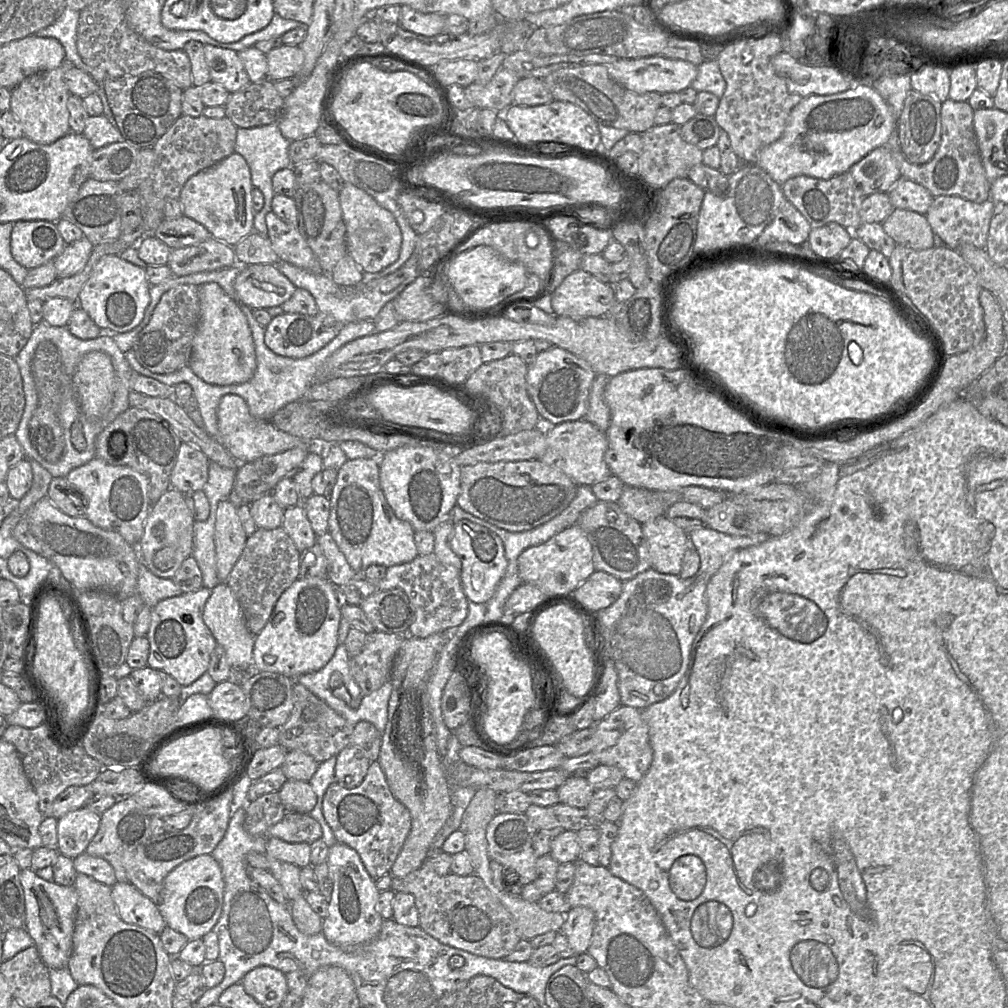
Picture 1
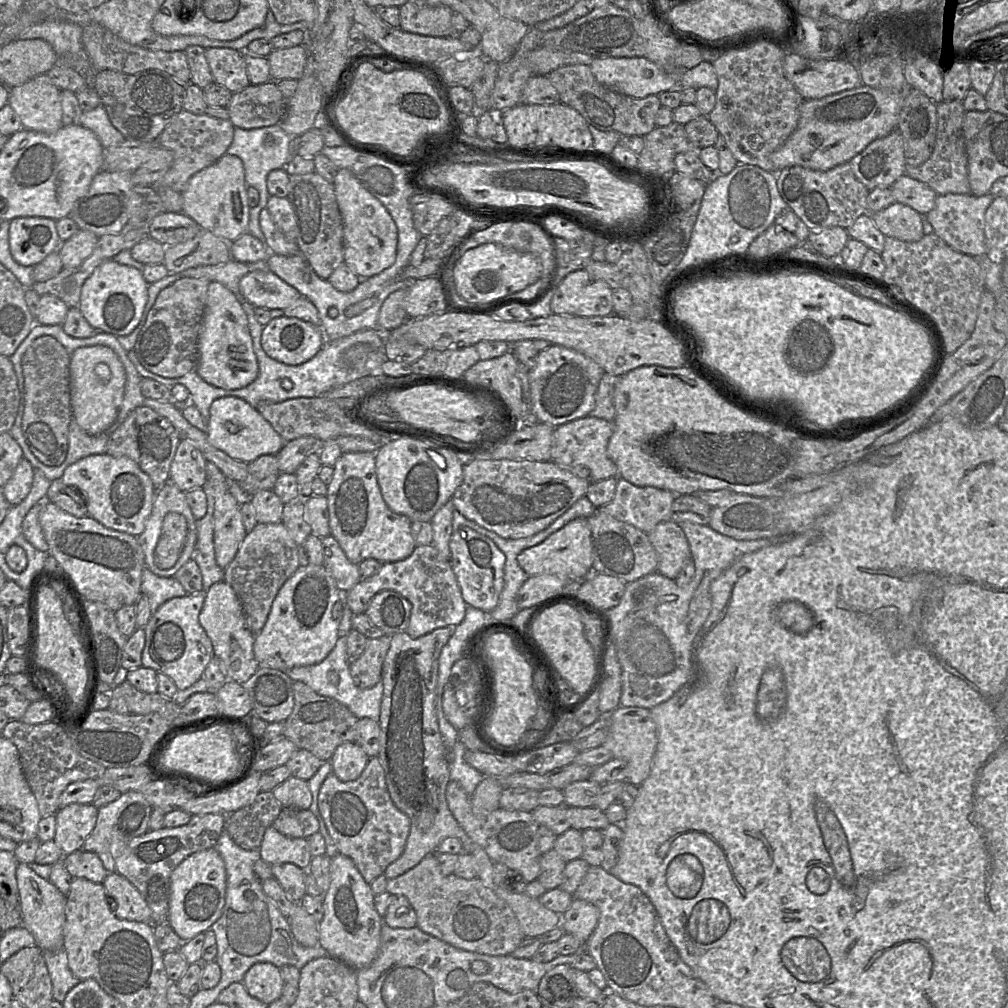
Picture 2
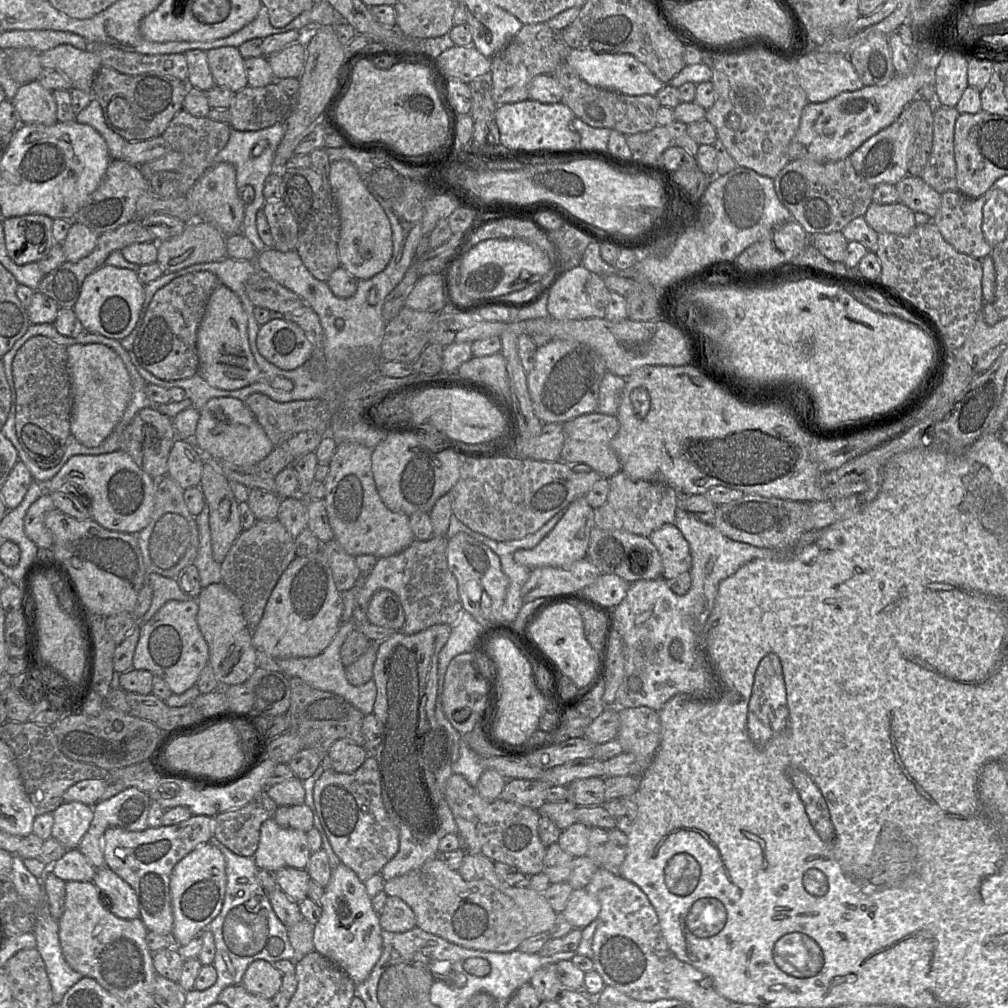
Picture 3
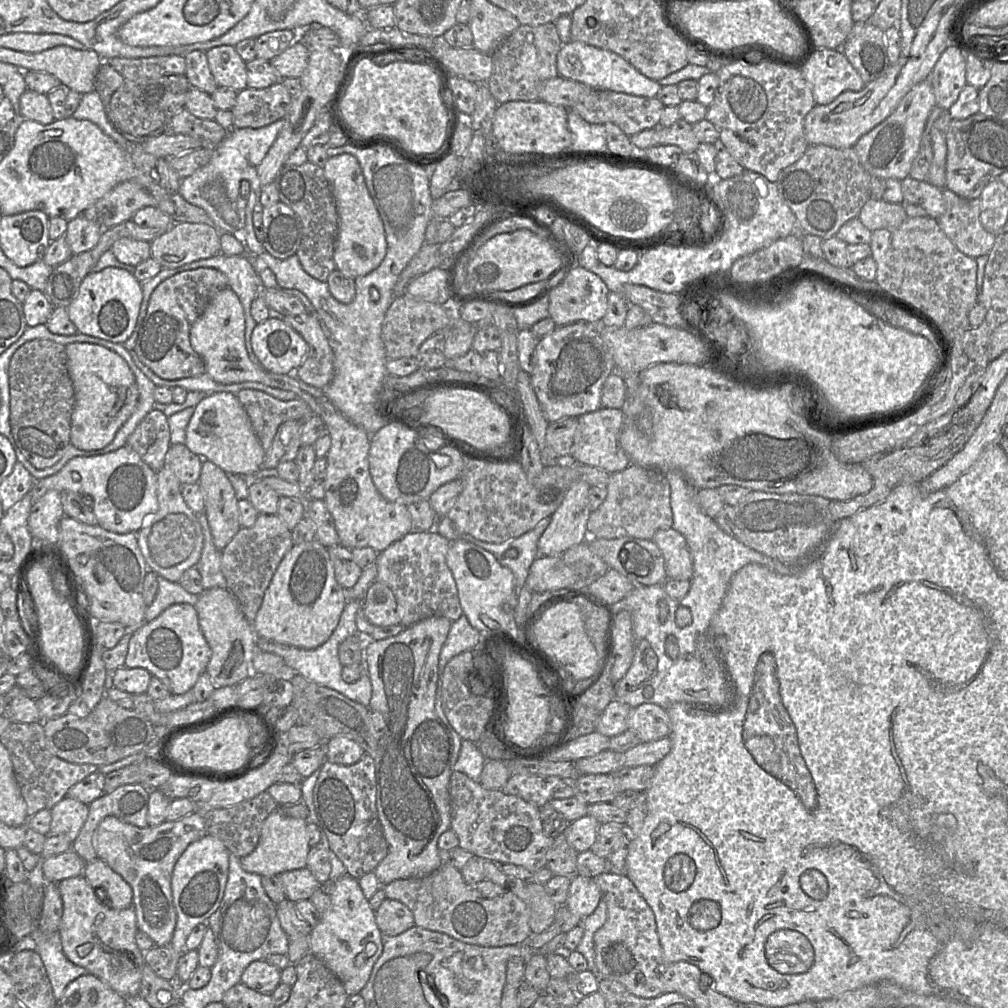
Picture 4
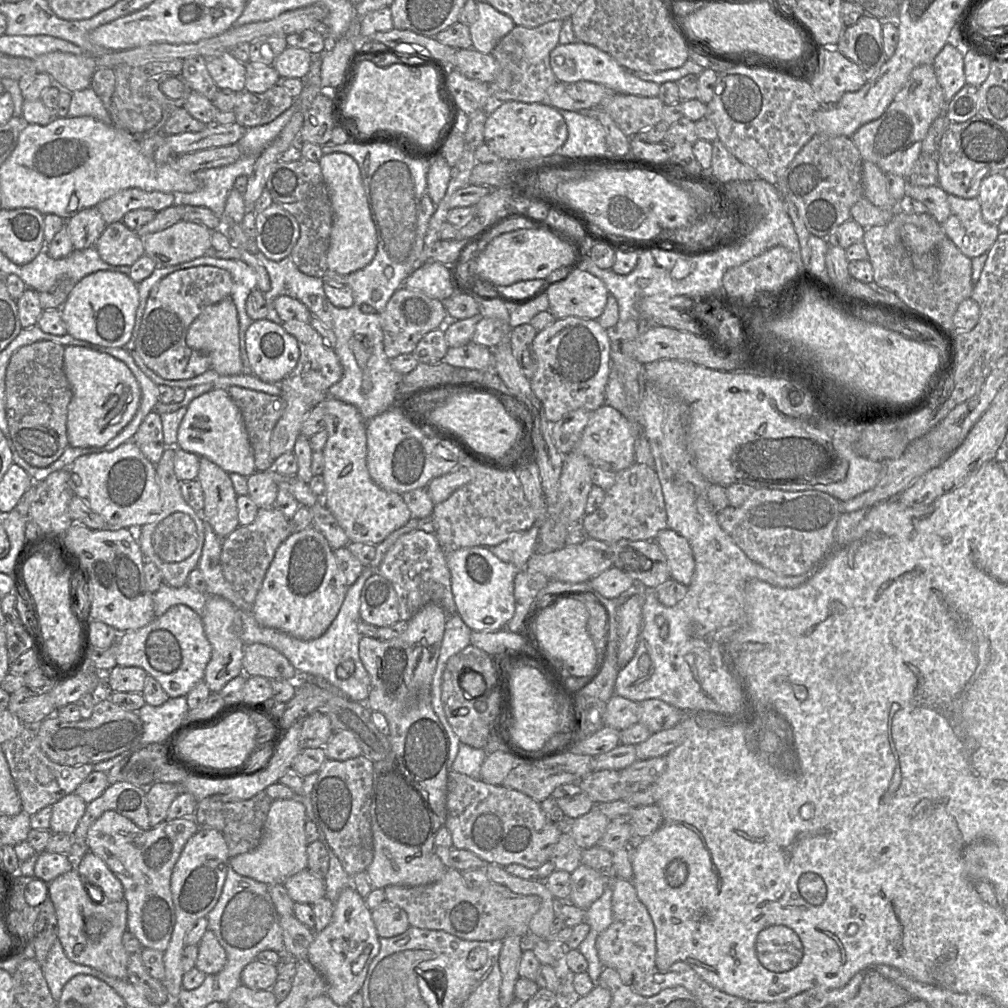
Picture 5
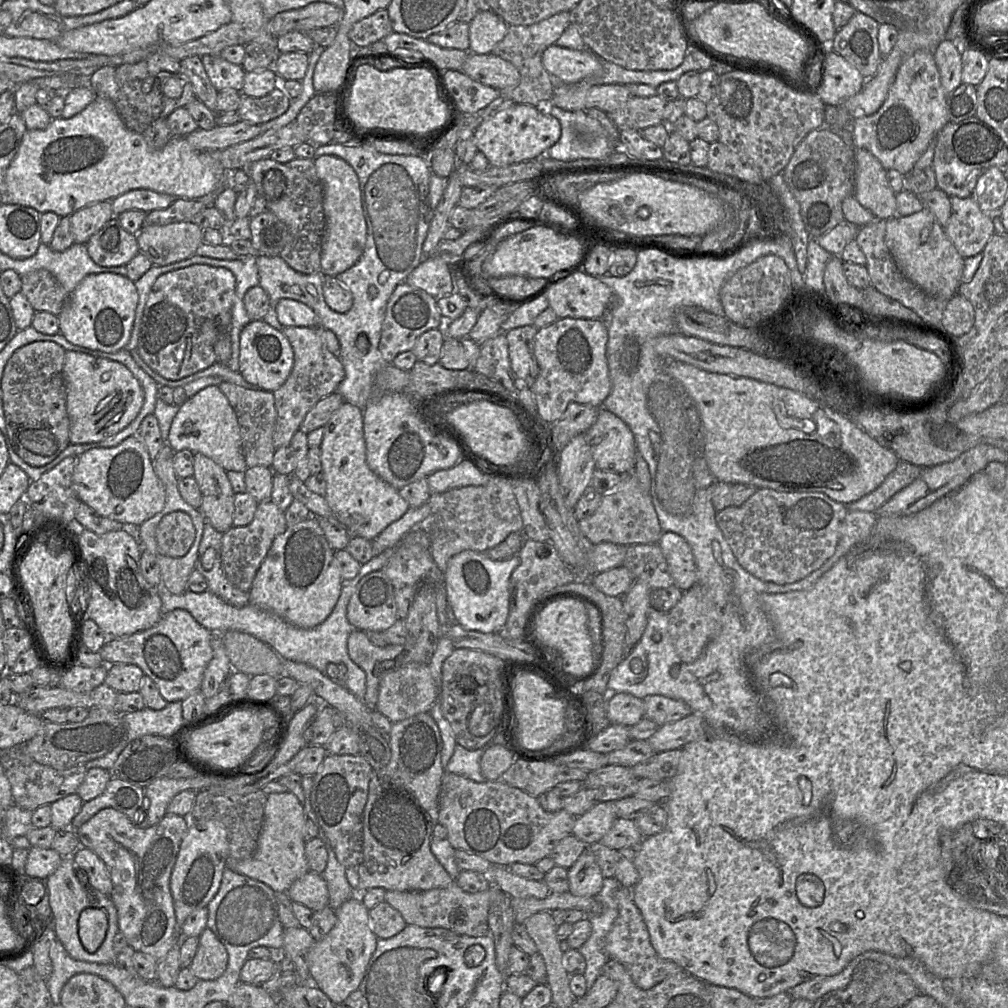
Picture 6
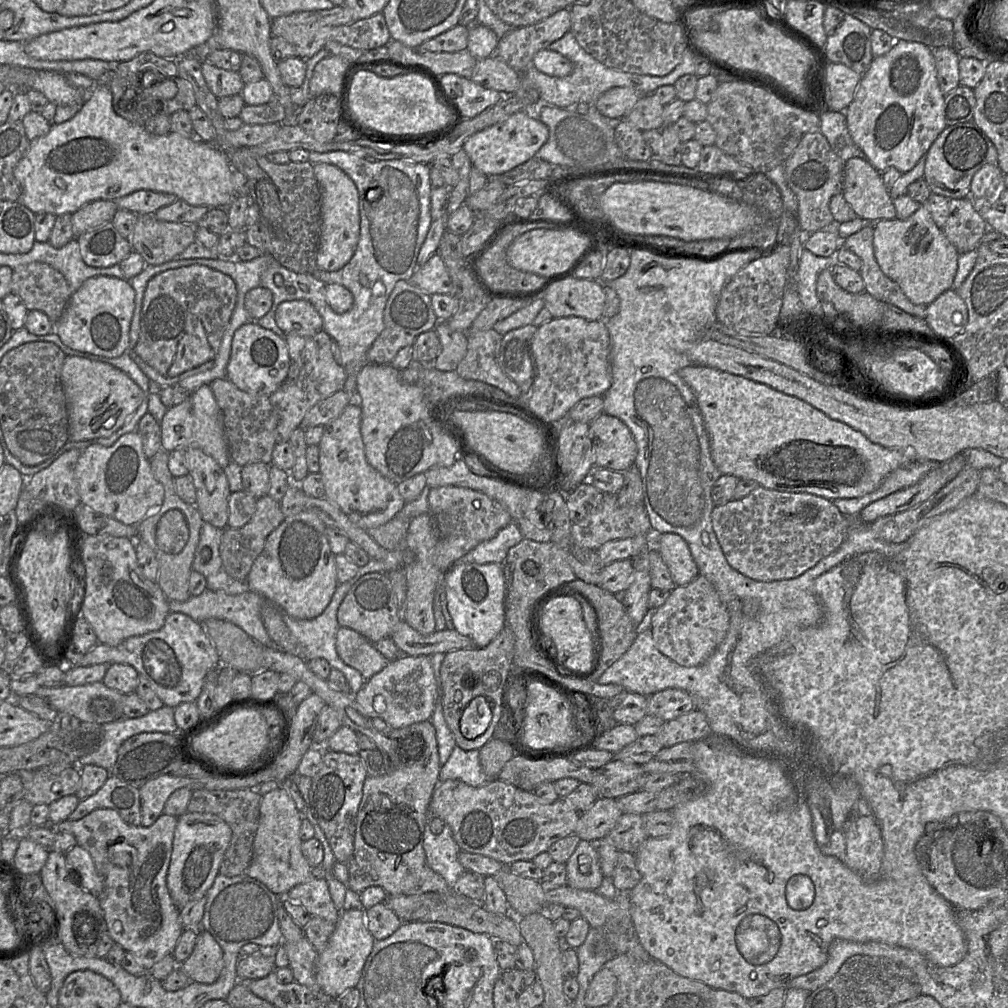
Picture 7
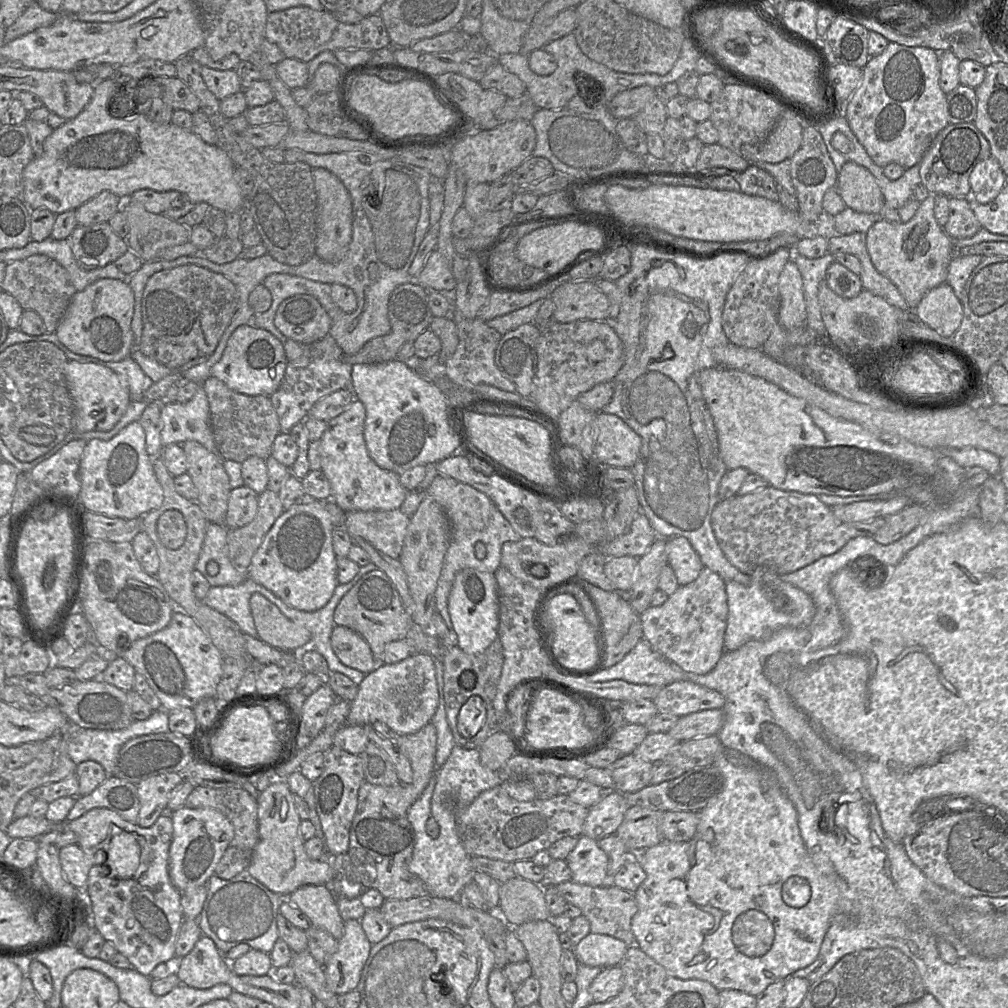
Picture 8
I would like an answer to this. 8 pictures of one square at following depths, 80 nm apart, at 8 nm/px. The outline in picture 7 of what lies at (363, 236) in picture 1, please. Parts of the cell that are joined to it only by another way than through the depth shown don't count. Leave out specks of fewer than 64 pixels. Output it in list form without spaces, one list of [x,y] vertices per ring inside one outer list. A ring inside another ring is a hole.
[[[328,163],[313,164],[321,191],[321,236],[317,252],[317,268],[334,272],[353,257],[360,237],[358,190],[352,179],[340,168]]]

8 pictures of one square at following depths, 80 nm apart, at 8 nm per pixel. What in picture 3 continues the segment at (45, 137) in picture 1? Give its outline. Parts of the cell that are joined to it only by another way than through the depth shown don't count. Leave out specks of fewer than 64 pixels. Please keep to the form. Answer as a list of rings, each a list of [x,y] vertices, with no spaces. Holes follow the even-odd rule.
[[[38,81],[21,85],[12,101],[20,124],[48,126],[58,122],[53,92],[44,88]]]

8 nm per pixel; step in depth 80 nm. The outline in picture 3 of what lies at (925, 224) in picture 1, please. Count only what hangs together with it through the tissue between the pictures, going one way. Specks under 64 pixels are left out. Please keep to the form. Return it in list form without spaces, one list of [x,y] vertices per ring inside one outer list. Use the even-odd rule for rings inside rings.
[[[872,202],[864,218],[877,233],[909,235],[917,226],[915,212],[901,202],[877,204]]]

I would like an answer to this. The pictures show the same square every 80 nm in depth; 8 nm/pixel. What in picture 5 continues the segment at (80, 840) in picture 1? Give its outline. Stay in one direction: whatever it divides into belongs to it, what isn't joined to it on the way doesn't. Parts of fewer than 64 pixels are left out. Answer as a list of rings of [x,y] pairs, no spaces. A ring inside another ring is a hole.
[[[75,793],[68,794],[54,803],[50,819],[52,833],[73,835],[86,810],[85,801]]]

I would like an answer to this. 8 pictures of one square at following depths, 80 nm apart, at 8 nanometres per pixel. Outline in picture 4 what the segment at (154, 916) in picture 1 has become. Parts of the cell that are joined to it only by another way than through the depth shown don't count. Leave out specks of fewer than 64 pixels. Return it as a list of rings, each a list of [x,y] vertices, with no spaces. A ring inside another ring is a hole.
[[[98,857],[85,863],[82,876],[94,890],[102,888],[106,891],[106,897],[100,901],[104,906],[122,910],[132,905],[132,888],[119,874]]]

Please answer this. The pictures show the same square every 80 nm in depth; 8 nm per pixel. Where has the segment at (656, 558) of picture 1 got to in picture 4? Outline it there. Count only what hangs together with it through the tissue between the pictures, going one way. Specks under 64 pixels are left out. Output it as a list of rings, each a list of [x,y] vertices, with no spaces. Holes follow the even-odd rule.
[[[671,527],[658,530],[652,540],[662,552],[667,579],[691,581],[693,563],[685,538]]]

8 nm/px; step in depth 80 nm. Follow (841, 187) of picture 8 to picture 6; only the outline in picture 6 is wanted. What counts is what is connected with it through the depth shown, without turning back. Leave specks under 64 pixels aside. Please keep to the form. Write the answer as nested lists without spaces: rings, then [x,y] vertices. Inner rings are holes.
[[[855,149],[853,196],[876,219],[888,220],[897,215],[896,193],[887,179],[887,170],[868,150]]]

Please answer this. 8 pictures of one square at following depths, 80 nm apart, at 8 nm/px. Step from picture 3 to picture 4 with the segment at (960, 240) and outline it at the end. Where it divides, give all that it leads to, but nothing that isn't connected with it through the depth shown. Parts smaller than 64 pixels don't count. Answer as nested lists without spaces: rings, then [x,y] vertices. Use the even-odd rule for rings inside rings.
[[[943,189],[945,212],[937,221],[943,232],[965,255],[976,258],[988,255],[996,236],[983,227],[980,220],[980,198],[963,198]]]

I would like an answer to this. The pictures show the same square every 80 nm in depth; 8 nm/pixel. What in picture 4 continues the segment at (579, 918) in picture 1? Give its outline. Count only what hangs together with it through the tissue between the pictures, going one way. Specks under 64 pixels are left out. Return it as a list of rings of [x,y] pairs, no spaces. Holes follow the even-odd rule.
[[[578,874],[572,876],[565,905],[580,919],[592,914],[601,899],[602,892],[594,878]]]

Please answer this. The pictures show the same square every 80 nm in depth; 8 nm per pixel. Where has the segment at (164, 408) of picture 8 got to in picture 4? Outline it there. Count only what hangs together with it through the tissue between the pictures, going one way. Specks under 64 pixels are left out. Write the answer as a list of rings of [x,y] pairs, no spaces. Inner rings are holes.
[[[215,392],[195,406],[186,428],[185,445],[193,453],[220,467],[227,474],[249,476],[263,467],[265,451],[252,427],[249,416],[235,394]]]

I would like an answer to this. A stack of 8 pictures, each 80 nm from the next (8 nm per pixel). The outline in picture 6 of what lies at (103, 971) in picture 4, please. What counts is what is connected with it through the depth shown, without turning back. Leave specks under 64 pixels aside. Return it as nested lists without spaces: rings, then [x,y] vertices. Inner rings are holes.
[[[63,857],[56,871],[45,879],[49,894],[49,904],[52,910],[52,925],[58,939],[67,953],[75,960],[94,962],[99,964],[115,964],[116,956],[114,950],[114,937],[119,932],[118,915],[115,904],[110,896],[104,896],[94,890],[86,890],[75,874],[75,864],[72,857]],[[85,908],[102,909],[108,918],[108,929],[105,939],[99,949],[94,953],[88,952],[82,945],[78,935],[79,915]]]

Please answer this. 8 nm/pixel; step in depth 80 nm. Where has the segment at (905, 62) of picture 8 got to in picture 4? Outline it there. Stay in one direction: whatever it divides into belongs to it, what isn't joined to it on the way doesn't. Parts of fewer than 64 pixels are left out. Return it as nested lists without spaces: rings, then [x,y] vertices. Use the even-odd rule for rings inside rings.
[[[929,80],[916,84],[899,102],[896,109],[853,146],[863,167],[871,176],[902,181],[910,170],[919,149],[925,125],[936,98]]]

